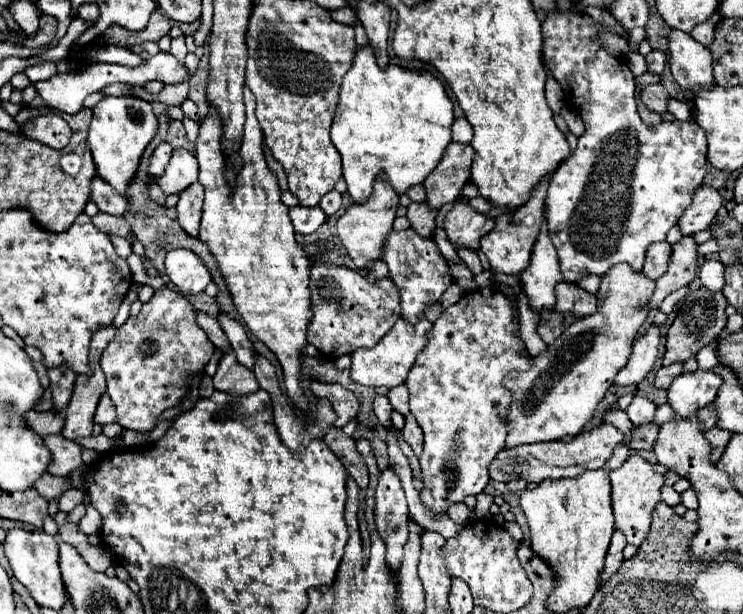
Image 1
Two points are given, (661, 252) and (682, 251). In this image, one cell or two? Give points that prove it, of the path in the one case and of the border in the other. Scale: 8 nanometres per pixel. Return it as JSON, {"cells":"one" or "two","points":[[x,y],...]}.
{"cells":"two","points":[[656,281],[659,280],[659,278],[662,278],[667,273],[669,260],[671,259],[672,254],[672,247]]}

